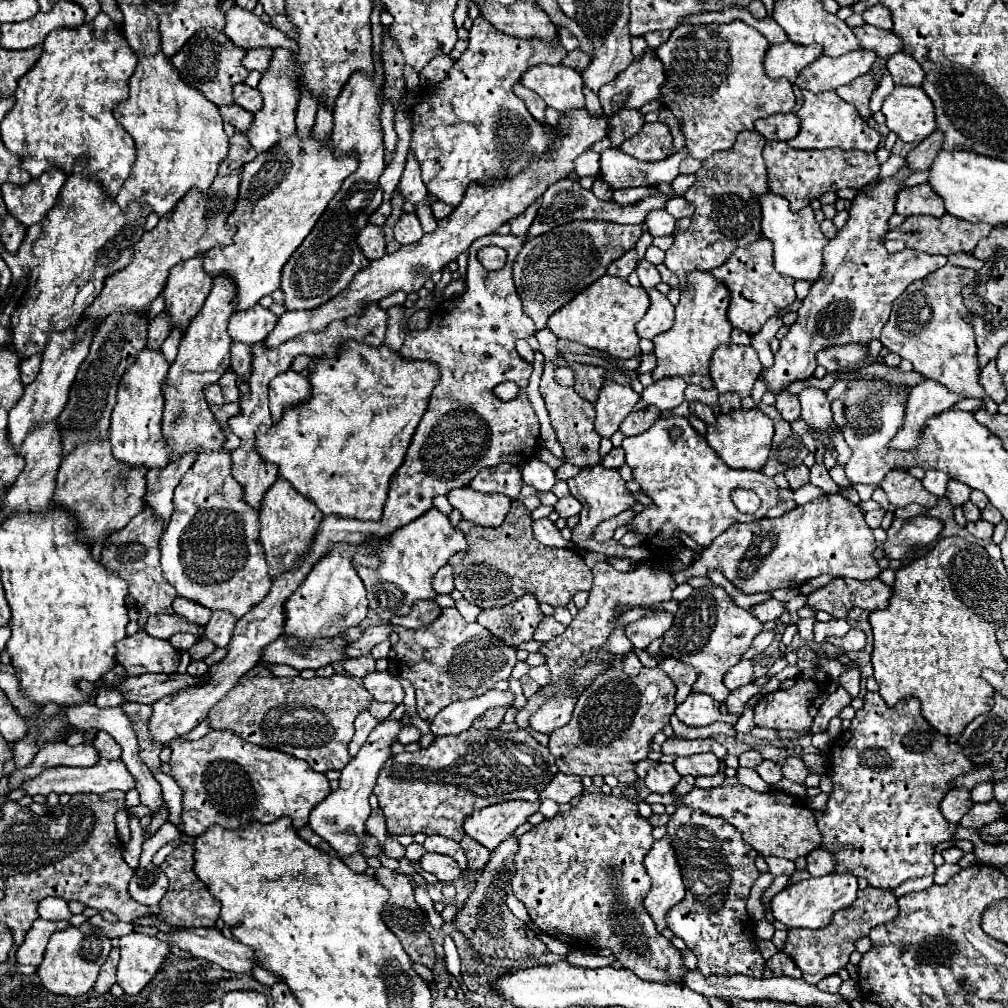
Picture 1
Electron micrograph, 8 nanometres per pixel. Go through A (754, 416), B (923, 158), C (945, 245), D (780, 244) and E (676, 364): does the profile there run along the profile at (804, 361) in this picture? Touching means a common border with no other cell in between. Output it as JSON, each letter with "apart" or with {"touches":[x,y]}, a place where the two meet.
{"A":"apart","B":{"touches":[909,166]},"C":{"touches":[925,252]},"D":{"touches":[822,262]},"E":"apart"}

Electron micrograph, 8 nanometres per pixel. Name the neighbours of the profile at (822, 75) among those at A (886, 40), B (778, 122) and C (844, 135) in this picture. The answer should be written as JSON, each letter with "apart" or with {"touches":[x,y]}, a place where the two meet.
{"A":{"touches":[872,51]},"B":"apart","C":{"touches":[818,93]}}

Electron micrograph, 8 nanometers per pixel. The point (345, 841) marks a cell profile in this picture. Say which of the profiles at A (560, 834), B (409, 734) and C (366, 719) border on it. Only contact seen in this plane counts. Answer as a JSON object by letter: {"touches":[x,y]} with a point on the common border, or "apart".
{"A":"apart","B":{"touches":[399,733]},"C":{"touches":[366,739]}}

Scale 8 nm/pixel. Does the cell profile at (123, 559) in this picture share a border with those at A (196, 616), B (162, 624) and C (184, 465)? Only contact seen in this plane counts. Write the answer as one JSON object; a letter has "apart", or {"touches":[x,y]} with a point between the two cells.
{"A":{"touches":[172,605]},"B":{"touches":[156,614]},"C":{"touches":[154,512]}}

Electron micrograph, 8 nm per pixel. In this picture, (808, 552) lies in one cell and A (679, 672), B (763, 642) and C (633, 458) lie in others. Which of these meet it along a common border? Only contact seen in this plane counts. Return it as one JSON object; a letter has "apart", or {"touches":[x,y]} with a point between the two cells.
{"A":"apart","B":"apart","C":{"touches":[731,525]}}

